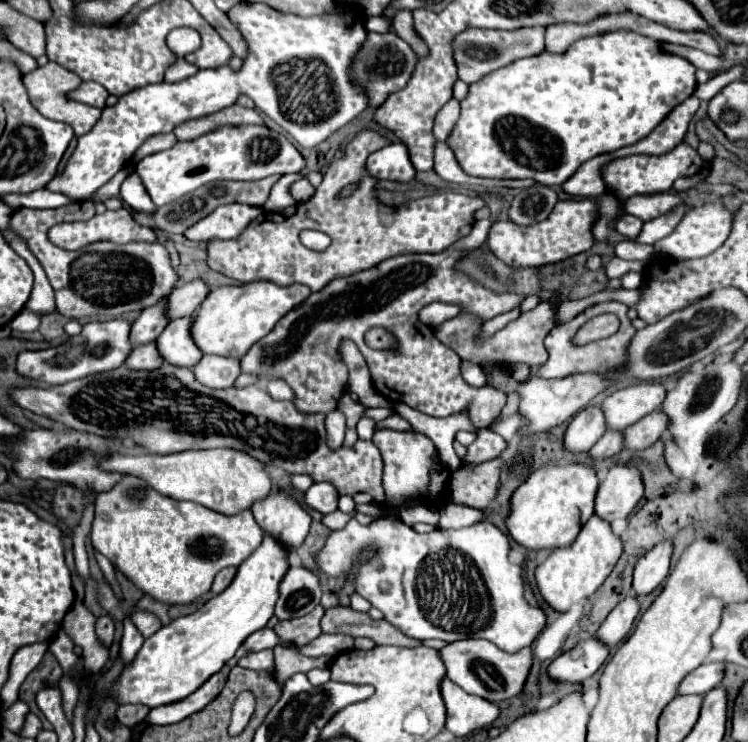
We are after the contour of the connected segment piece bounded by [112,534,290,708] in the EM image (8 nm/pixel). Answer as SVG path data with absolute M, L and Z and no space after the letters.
M266 534L262 544L238 566L236 578L224 592L210 598L194 614L172 620L144 640L136 660L124 668L118 684L112 688L116 704L146 704L156 708L178 702L200 688L234 656L248 634L264 628L274 616L278 584L290 568L288 554L282 542Z

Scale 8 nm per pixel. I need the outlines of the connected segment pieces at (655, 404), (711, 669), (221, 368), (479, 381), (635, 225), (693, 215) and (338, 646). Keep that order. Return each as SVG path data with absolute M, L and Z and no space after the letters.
M640 382L622 390L616 390L602 402L602 410L610 430L624 432L630 424L642 416L658 410L666 398L662 382Z
M704 662L692 670L678 686L678 694L700 694L704 696L716 688L724 678L724 662Z
M206 354L196 366L194 374L198 382L208 388L230 388L234 380L240 376L240 360L226 356L210 356Z
M462 362L462 378L470 386L484 386L486 384L486 376L484 376L482 368L474 366L470 362Z
M624 214L620 220L618 220L618 224L616 224L616 230L624 236L624 238L636 238L638 234L640 234L640 230L642 230L642 220L640 218L634 218L634 216L630 216L630 214Z
M704 204L698 208L690 208L690 212L682 218L682 222L676 226L676 230L662 238L662 242L656 242L656 254L668 254L672 258L702 258L718 250L724 240L730 234L730 222L732 222L732 212L728 212L720 204Z
M320 634L318 638L314 638L312 642L308 642L306 646L302 646L302 654L304 656L330 656L336 658L338 654L352 650L354 642L350 636L342 636L342 634Z

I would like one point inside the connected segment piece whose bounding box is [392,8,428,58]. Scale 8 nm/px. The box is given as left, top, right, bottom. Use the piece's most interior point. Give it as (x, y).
(403, 26)

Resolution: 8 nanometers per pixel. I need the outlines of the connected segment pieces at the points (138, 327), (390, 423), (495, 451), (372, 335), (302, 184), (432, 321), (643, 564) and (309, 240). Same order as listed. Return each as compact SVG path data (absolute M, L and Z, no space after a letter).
M164 298L162 302L158 302L156 306L150 306L146 310L142 310L142 314L138 316L138 320L134 320L132 324L132 330L130 330L130 340L134 342L134 346L138 344L146 344L146 342L152 342L156 340L162 330L168 326L170 318L168 318L168 300Z
M395 412L383 421L377 422L375 425L375 430L380 429L393 429L397 431L408 431L411 430L411 425L402 418L399 414Z
M482 428L478 432L478 438L466 448L468 452L464 456L464 462L466 464L482 464L482 462L494 460L506 450L506 446L508 444L504 438L498 438L498 434Z
M372 328L366 332L366 344L374 350L394 350L396 348L396 342L394 342L394 336L384 330L384 328Z
M302 178L302 180L298 180L298 182L292 184L290 192L292 192L292 196L294 196L296 202L302 202L302 200L310 198L310 194L314 194L314 186L306 178Z
M432 302L428 306L422 308L420 312L420 320L432 328L440 326L442 322L458 316L462 312L462 306L456 306L456 304L438 304L438 302Z
M662 540L636 562L632 584L636 596L644 596L652 592L658 584L662 584L662 580L670 572L670 558L672 558L672 540Z
M302 230L302 232L300 232L300 240L302 240L302 244L304 244L306 248L318 250L318 252L326 250L326 246L330 244L330 238L328 238L326 234L318 232L318 230Z

